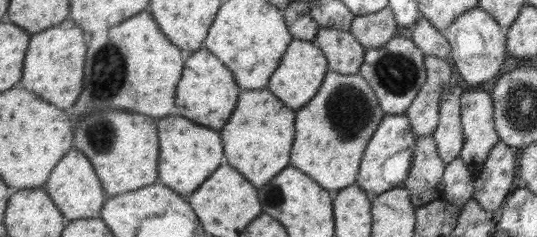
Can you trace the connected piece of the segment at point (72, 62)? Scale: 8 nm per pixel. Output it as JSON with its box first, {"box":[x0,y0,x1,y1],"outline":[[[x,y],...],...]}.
{"box":[21,17,88,110],"outline":[[[70,17],[60,23],[60,26],[34,34],[27,51],[27,59],[24,61],[21,79],[23,88],[37,93],[48,103],[71,110],[80,93],[84,91],[86,53],[88,53],[86,34]]]}

